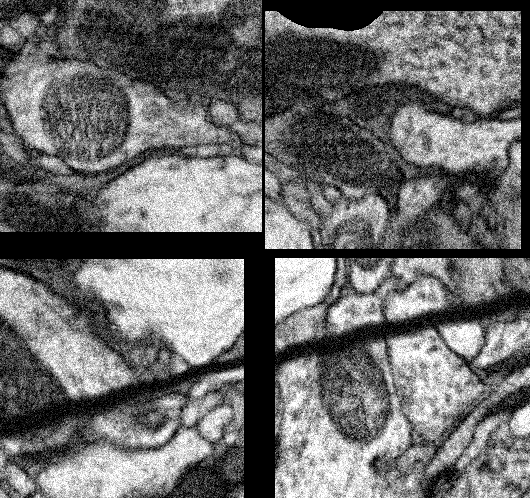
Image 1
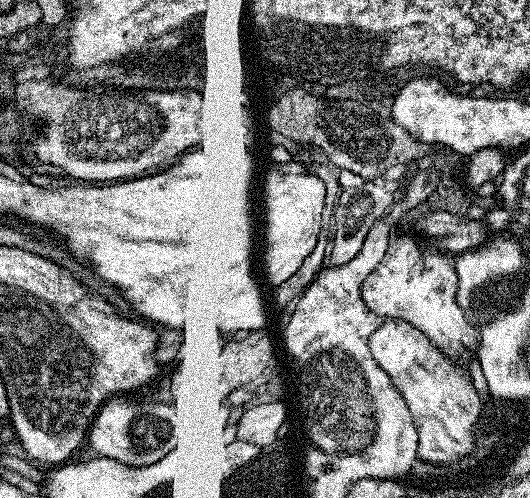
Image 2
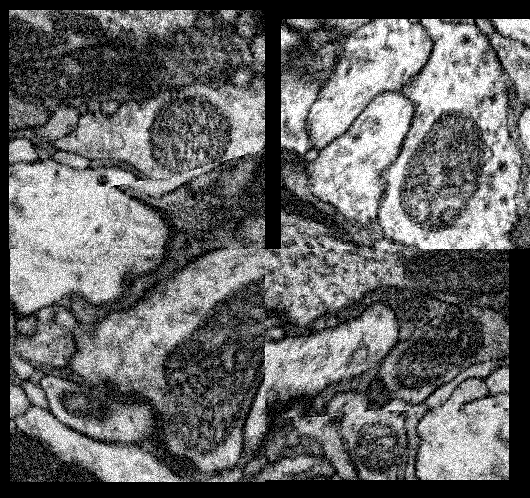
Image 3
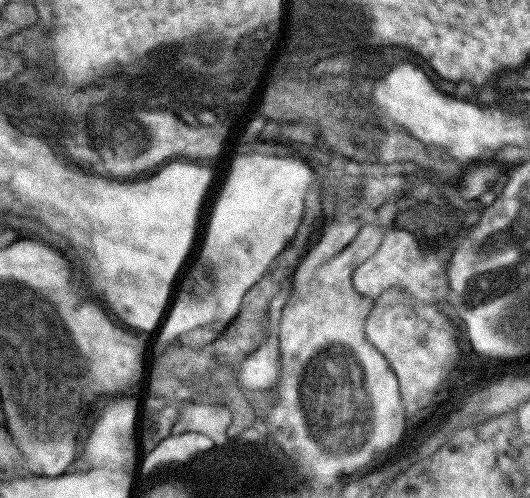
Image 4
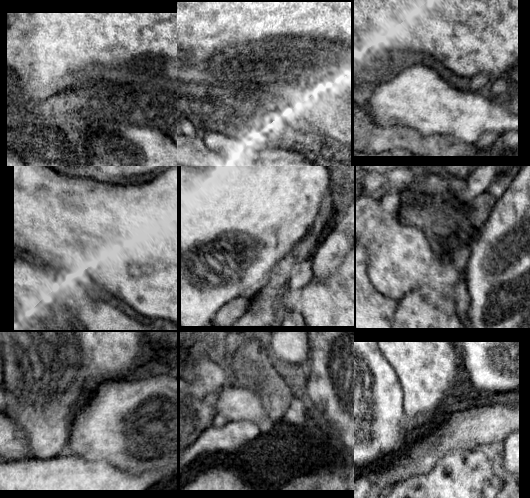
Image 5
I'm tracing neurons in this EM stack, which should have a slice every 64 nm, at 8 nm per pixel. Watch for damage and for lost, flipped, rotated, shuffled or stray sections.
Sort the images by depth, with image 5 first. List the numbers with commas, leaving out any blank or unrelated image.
5, 4, 2, 3, 1

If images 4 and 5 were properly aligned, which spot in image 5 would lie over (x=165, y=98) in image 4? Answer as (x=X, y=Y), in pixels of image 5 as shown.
(x=151, y=111)

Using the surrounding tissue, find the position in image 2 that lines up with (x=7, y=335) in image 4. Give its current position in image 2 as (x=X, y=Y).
(x=9, y=331)

